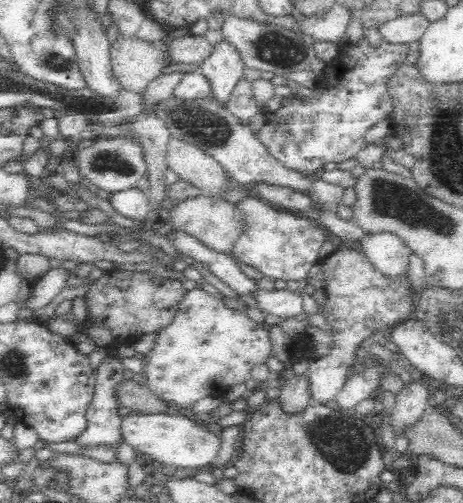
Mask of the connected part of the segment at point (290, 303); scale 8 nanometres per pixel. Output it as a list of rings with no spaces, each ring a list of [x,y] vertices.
[[[287,288],[261,290],[259,295],[255,295],[255,299],[265,315],[273,314],[282,318],[293,318],[305,311],[299,293],[287,290]]]

